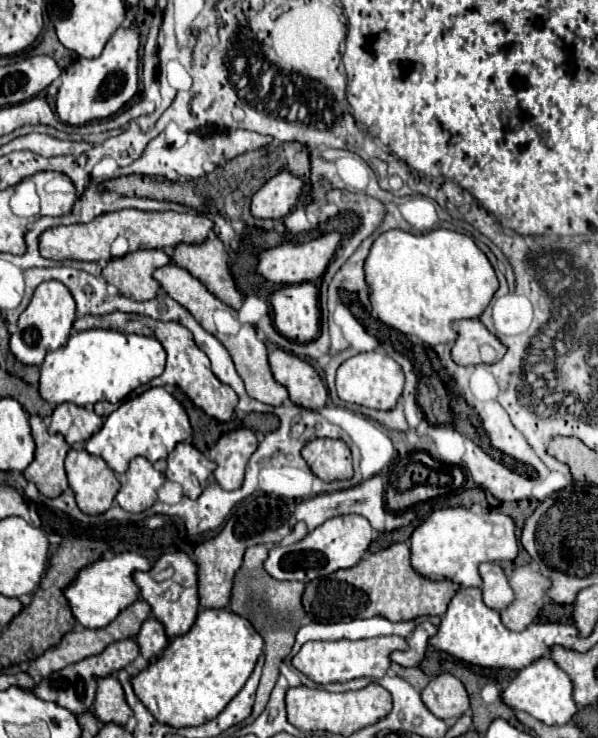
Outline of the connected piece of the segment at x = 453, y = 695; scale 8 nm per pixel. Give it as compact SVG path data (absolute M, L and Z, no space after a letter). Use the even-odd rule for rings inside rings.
M440 674L422 690L422 702L442 720L456 720L466 714L470 700L464 684L452 674Z

